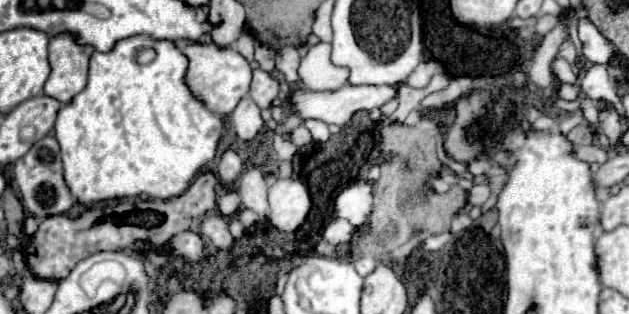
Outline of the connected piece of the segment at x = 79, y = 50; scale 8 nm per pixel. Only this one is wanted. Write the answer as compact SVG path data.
M58 33L50 39L52 73L44 85L44 93L68 103L86 87L88 63L94 47L80 45L72 33Z

